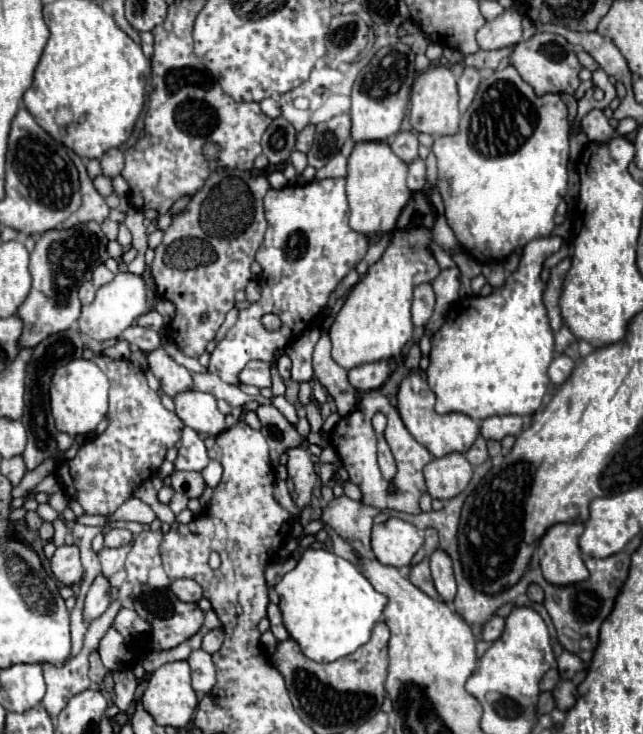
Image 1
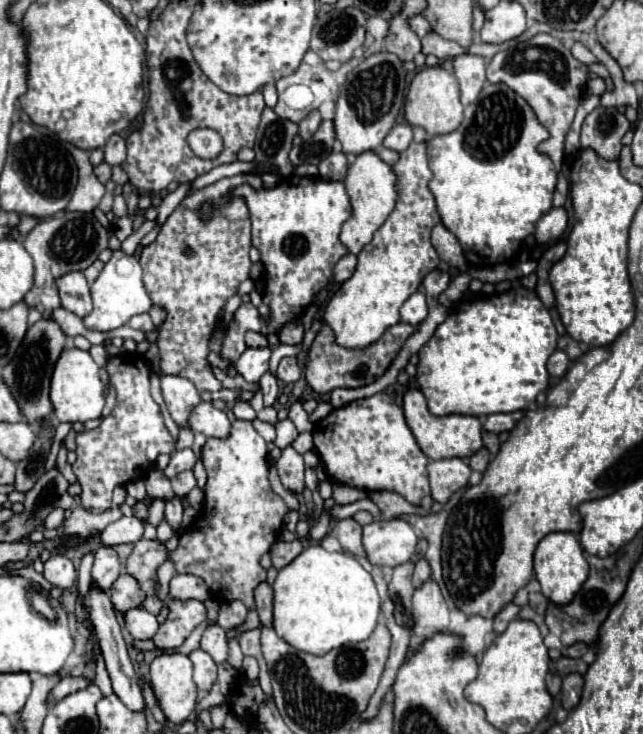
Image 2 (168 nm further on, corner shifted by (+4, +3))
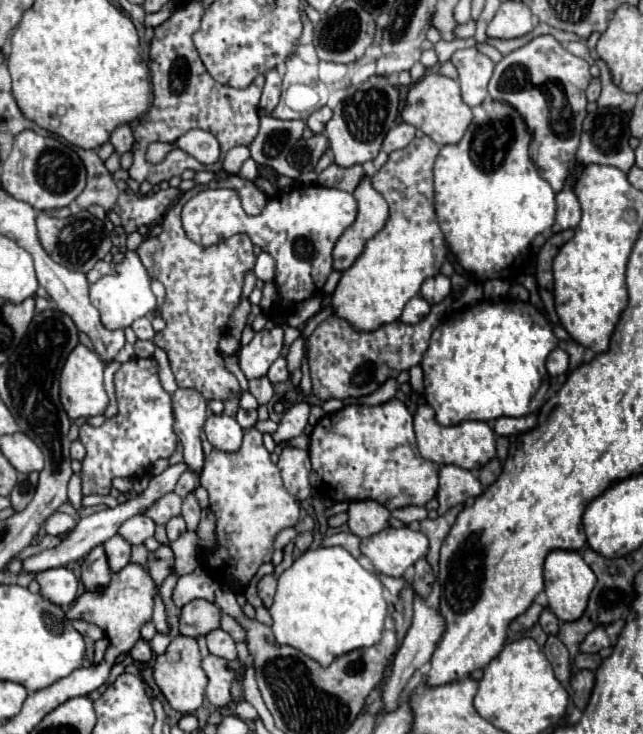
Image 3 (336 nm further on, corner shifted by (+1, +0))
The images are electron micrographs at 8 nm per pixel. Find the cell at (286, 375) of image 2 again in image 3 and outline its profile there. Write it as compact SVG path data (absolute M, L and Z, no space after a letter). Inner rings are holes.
M279 357L267 371L267 379L271 383L281 383L281 381L287 381L289 379L289 371L287 371L287 365L285 365L285 359Z

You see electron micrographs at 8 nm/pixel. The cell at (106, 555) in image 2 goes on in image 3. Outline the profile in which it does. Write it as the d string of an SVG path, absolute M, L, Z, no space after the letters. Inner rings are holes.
M115 535L105 543L105 551L109 555L109 567L111 571L119 571L121 567L125 567L129 563L131 557L131 545L121 537Z

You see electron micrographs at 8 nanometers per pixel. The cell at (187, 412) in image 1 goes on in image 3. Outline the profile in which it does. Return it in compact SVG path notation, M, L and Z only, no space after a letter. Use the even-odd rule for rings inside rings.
M211 415L205 421L205 435L207 441L225 453L233 453L241 447L243 441L243 429L237 423L235 417L227 417L227 415Z

